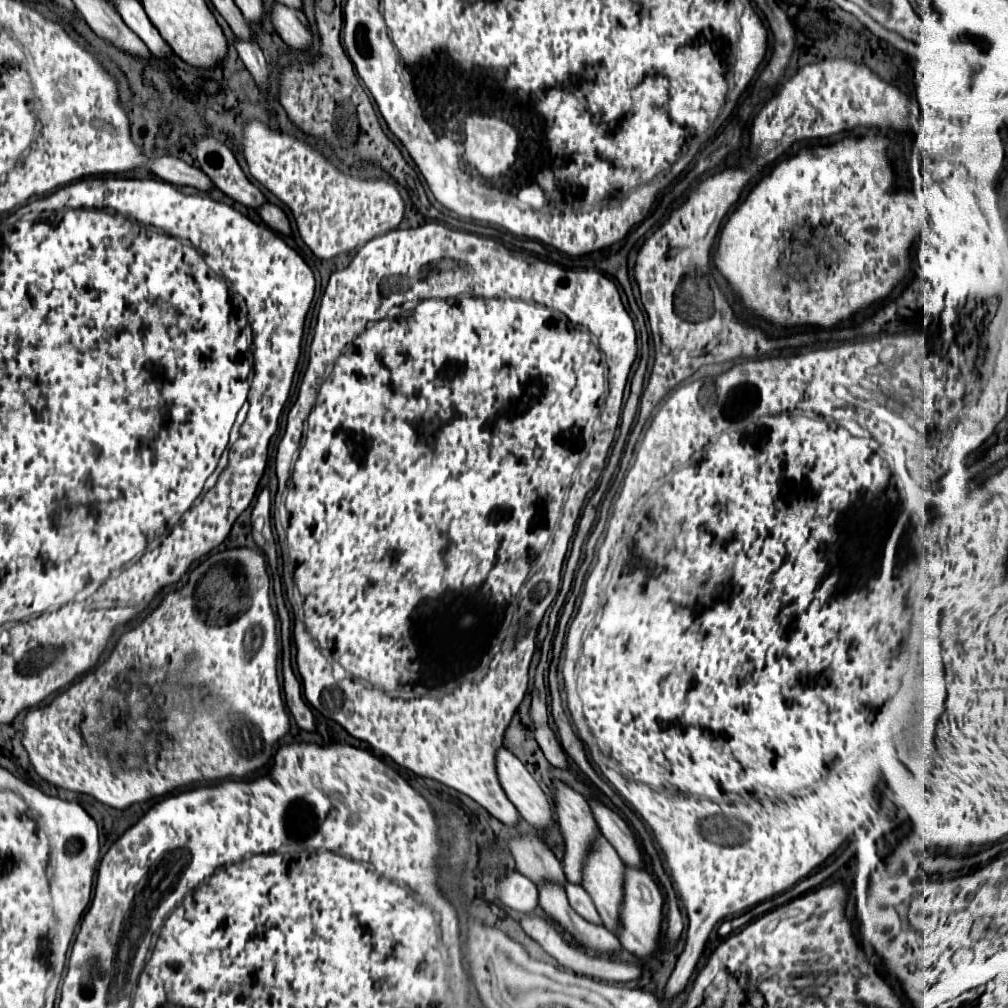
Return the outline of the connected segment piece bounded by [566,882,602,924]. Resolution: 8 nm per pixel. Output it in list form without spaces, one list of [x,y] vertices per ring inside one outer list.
[[[568,882],[568,884],[566,884],[566,896],[568,896],[570,906],[572,906],[582,918],[586,918],[588,922],[594,922],[594,924],[602,924],[602,920],[600,920],[596,908],[594,908],[590,896],[586,894],[586,890],[584,890],[582,886]]]

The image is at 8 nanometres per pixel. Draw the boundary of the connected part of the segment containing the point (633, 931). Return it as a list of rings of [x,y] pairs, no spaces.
[[[626,866],[624,872],[624,898],[620,904],[620,926],[614,932],[618,936],[618,942],[622,948],[628,952],[644,958],[650,956],[658,948],[658,936],[660,936],[660,926],[662,926],[662,906],[664,898],[652,880],[652,876],[644,870],[636,870],[632,866]]]

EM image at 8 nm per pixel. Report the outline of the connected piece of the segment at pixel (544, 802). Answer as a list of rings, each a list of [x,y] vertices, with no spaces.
[[[498,748],[496,772],[502,790],[506,790],[506,796],[518,808],[520,816],[526,822],[530,822],[540,832],[544,828],[554,826],[554,814],[550,802],[552,798],[538,786],[532,774],[510,750]]]

